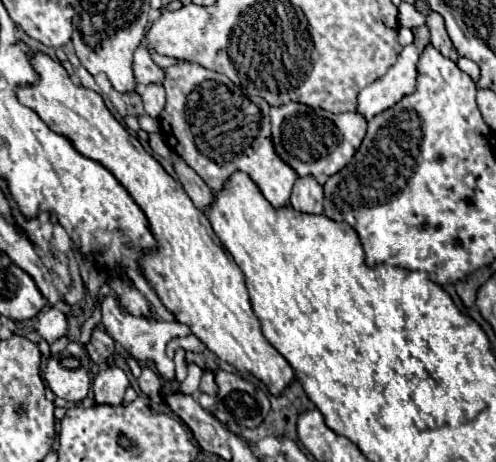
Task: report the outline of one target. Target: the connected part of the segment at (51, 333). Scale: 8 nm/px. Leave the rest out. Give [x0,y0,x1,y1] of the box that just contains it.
[36,306,68,344]

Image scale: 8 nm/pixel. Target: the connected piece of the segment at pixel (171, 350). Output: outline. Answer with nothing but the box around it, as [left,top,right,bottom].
[167,334,206,359]

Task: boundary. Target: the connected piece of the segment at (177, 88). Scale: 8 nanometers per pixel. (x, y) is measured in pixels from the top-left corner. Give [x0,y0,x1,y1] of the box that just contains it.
[160,60,298,210]

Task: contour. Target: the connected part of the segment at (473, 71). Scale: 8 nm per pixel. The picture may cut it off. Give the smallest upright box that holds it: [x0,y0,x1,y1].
[456,56,480,82]

